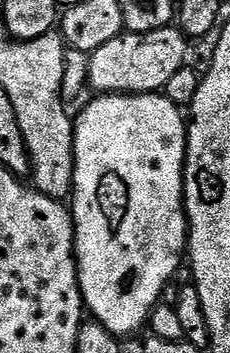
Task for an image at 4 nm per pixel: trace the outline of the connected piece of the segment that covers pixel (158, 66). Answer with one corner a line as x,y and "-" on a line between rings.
168,26
166,28
158,28
152,32
130,32
119,35
112,40
107,40
104,45
101,45
99,49
90,53
89,59
91,60
87,64
87,80
96,89
94,90
99,94
155,94
160,90
166,89
169,78
173,78
173,74
177,74
177,70
184,67
185,61
183,60
187,56
187,44
183,41
183,36
179,32
174,32
174,27

